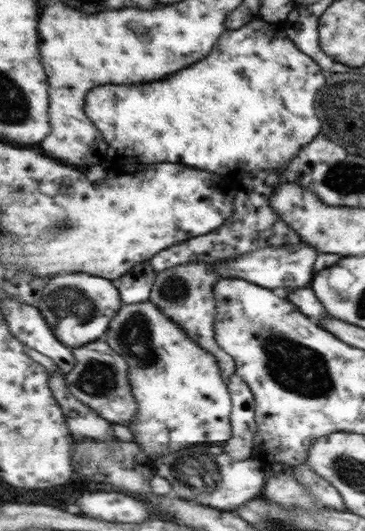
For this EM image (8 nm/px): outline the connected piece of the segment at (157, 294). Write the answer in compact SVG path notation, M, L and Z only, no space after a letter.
M193 260L189 264L180 264L175 268L168 268L163 272L158 272L155 284L153 285L153 294L150 301L156 304L167 316L173 320L179 321L188 335L193 340L204 346L213 356L220 361L220 371L223 372L225 381L236 374L236 360L216 341L216 314L217 303L215 295L215 286L220 282L222 276L211 268L213 264L204 260Z

